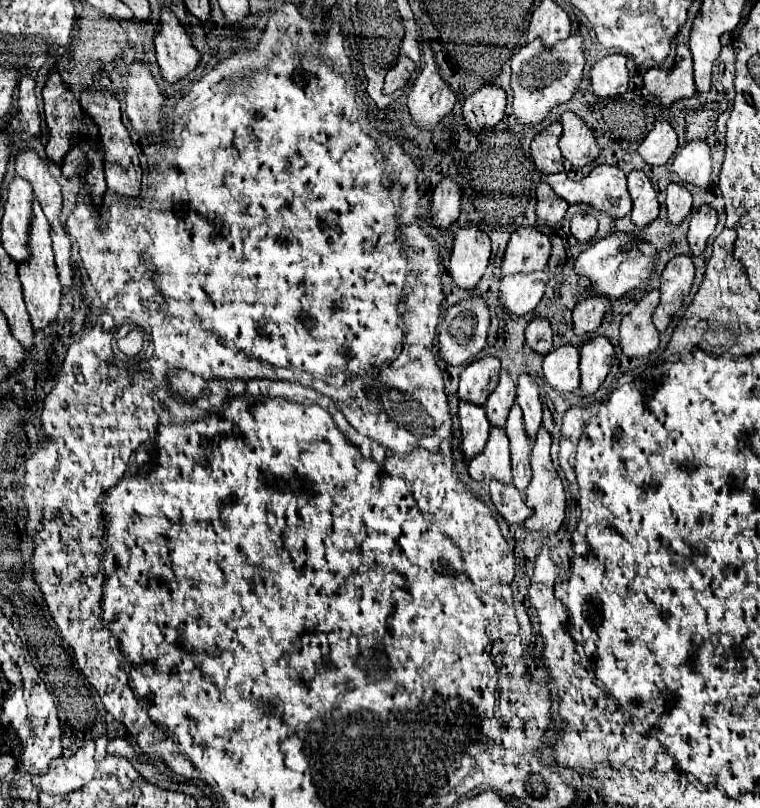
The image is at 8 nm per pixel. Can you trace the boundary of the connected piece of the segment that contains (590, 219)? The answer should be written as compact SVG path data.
M577 211L571 217L571 233L579 241L589 241L597 233L597 219L589 211Z

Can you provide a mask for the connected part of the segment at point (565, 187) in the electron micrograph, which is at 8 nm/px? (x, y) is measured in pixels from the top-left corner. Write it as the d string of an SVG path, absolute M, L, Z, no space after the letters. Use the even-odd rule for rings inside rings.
M601 163L583 181L571 181L565 173L543 175L541 181L549 183L553 187L553 191L559 193L559 197L567 199L569 203L589 203L595 209L601 209L601 211L605 211L605 213L609 213L613 217L623 217L623 215L631 213L631 197L629 197L629 191L627 191L625 173L617 165Z

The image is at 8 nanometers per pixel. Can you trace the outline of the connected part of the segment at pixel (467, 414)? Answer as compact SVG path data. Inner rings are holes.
M459 401L459 423L463 433L465 457L471 459L479 451L483 451L489 437L491 423L485 417L483 407L475 407L473 403L461 403L461 401Z

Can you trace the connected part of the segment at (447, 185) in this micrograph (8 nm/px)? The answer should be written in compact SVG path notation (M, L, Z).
M443 177L439 185L433 189L431 215L433 223L439 227L449 227L459 217L459 207L463 201L463 189L457 185L453 177Z

